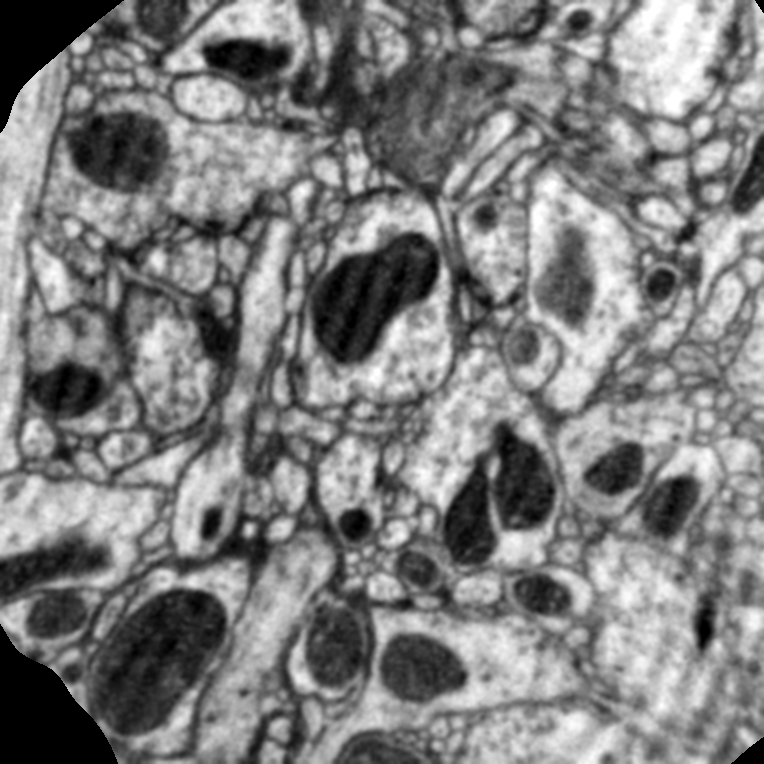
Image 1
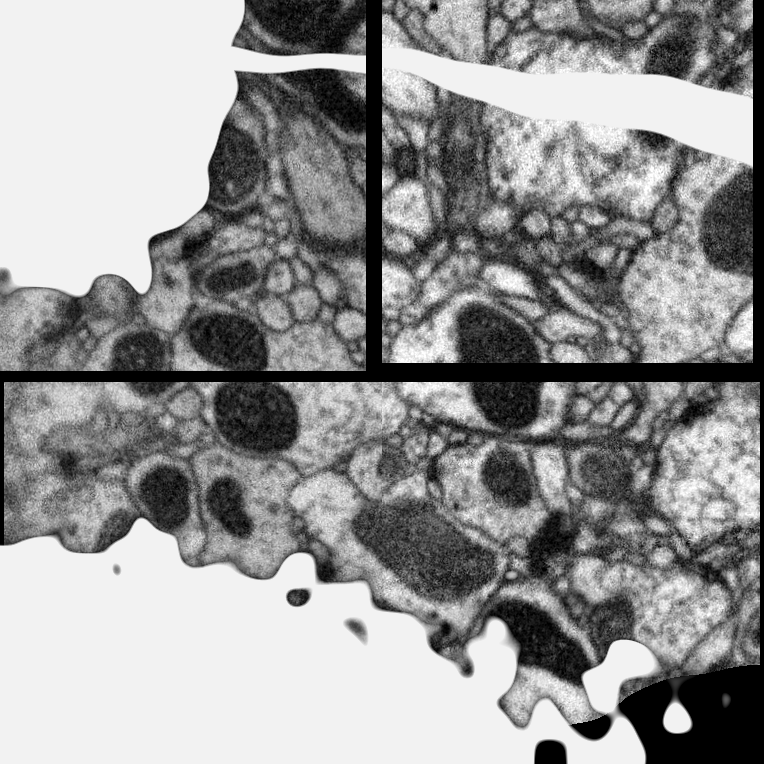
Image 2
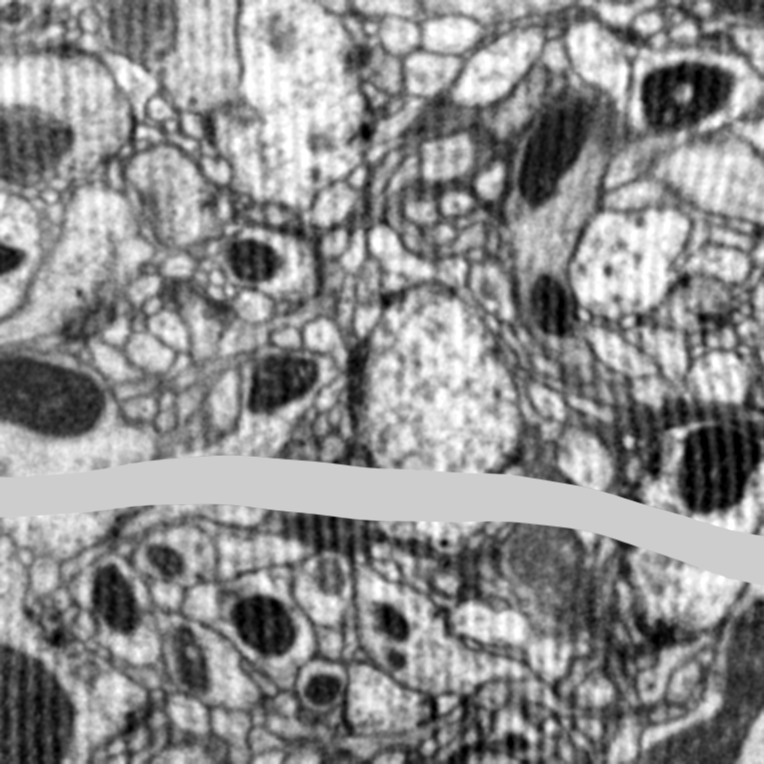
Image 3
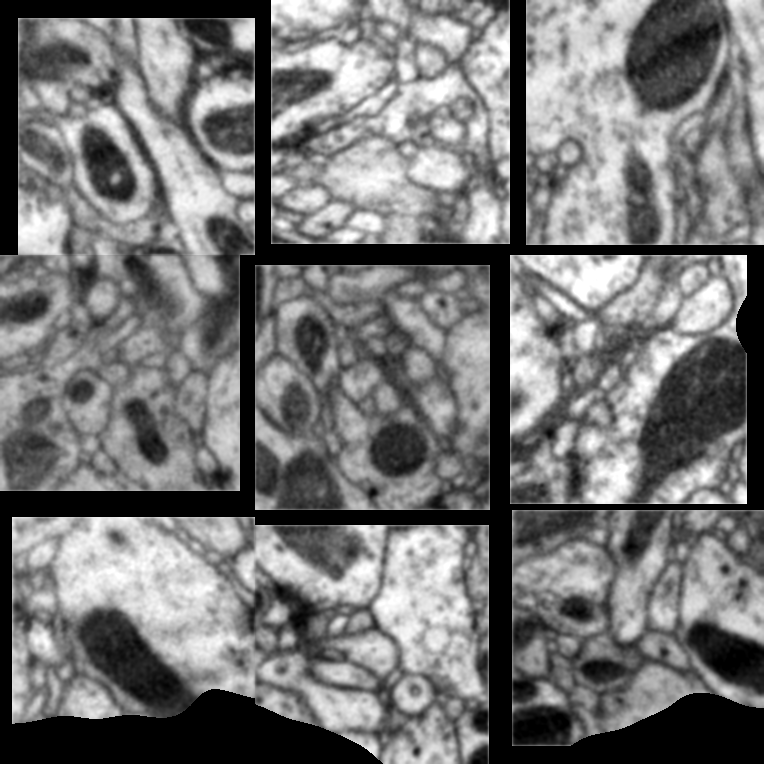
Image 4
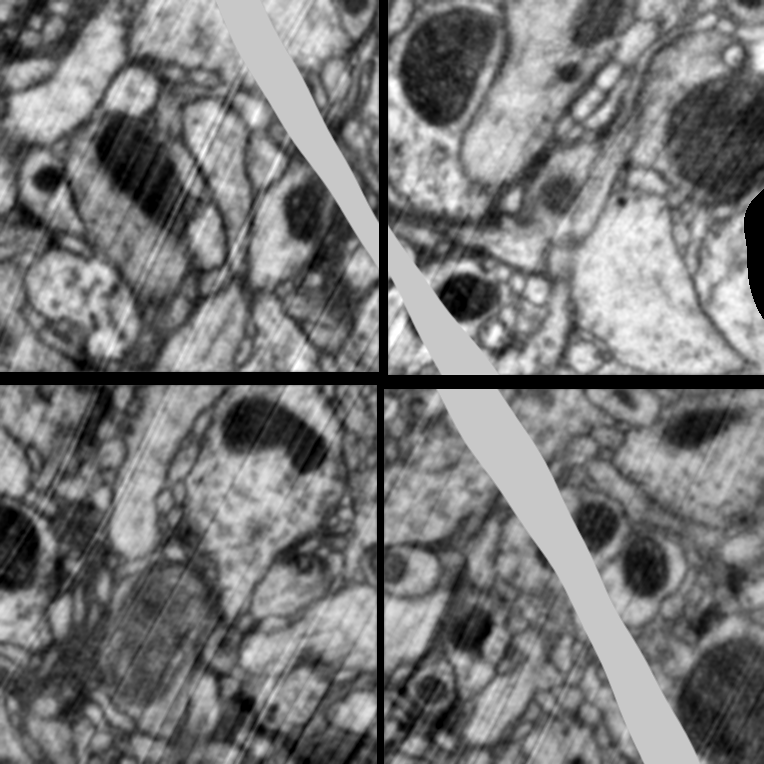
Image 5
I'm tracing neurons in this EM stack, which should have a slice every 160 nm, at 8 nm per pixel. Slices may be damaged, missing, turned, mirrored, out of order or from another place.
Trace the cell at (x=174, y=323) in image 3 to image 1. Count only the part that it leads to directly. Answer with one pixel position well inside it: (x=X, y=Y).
(x=481, y=588)

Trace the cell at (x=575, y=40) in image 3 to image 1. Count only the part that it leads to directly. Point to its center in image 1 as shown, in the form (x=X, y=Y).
(x=38, y=437)

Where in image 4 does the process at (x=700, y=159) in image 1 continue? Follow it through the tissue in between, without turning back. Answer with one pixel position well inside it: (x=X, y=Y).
(x=379, y=651)

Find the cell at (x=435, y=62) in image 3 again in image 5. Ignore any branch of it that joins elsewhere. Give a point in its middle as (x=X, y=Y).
(x=257, y=113)

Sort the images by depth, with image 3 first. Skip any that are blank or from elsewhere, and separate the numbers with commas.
3, 5, 1, 2, 4

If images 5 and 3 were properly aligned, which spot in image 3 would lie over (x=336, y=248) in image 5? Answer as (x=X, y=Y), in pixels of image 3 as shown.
(x=372, y=190)

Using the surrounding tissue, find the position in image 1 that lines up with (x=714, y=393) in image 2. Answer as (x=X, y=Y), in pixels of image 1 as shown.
(x=292, y=107)

